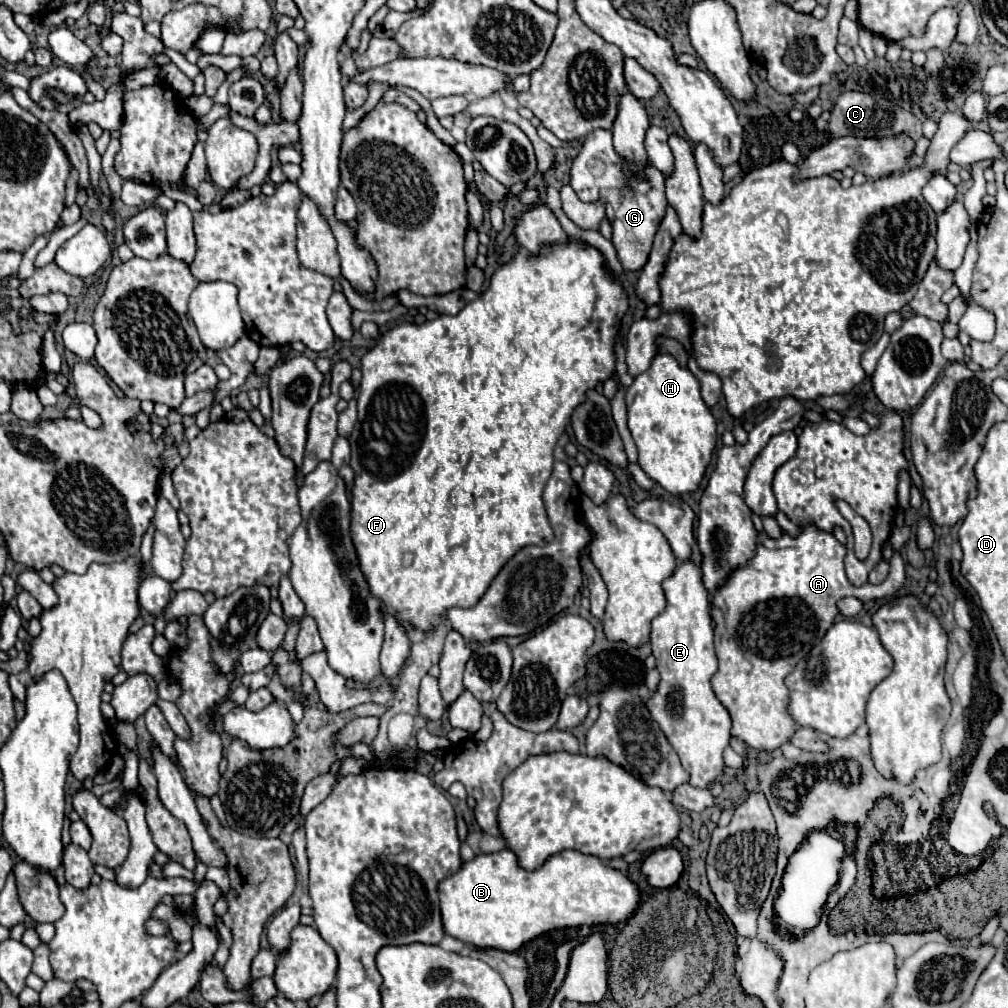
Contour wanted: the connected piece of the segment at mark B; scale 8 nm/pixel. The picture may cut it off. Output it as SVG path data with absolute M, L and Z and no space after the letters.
M501 850L497 854L479 854L475 860L465 862L459 872L449 876L439 884L439 900L445 932L469 942L477 948L497 948L515 952L525 942L537 938L543 932L573 926L595 926L595 924L619 924L627 922L639 906L641 892L635 882L627 878L621 870L611 868L597 856L589 856L577 850L563 850L551 856L541 868L527 872L517 864L517 856L511 850Z

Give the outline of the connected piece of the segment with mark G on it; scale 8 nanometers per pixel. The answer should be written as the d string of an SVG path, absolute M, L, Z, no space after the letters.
M593 130L577 158L571 166L571 188L577 192L583 202L603 200L607 206L607 218L613 224L613 244L617 248L617 256L625 268L625 272L639 272L643 262L647 262L647 254L651 252L651 242L655 238L655 230L659 230L659 222L663 220L663 210L667 210L665 198L665 178L653 166L647 166L647 178L637 178L625 174L625 164L613 150L611 132L609 130Z

